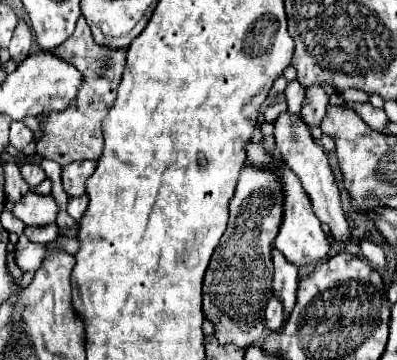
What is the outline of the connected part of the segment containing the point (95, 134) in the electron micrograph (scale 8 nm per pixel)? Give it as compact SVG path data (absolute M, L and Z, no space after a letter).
M79 17L75 33L63 45L59 45L53 53L57 57L65 59L67 63L75 65L83 73L83 87L79 89L79 95L65 111L47 115L43 137L35 145L35 155L45 157L45 159L53 159L61 167L65 167L73 161L99 159L99 155L103 151L101 123L117 99L117 87L121 83L127 53L125 53L125 49L113 51L113 49L105 49L105 47L97 45L93 41L91 29L83 17Z

